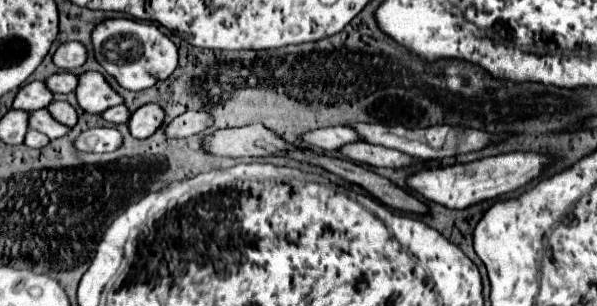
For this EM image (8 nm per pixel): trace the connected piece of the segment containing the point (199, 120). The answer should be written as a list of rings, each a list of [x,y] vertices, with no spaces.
[[[186,111],[168,123],[164,133],[166,137],[190,137],[204,131],[210,125],[212,125],[212,119],[208,117],[208,113]]]

